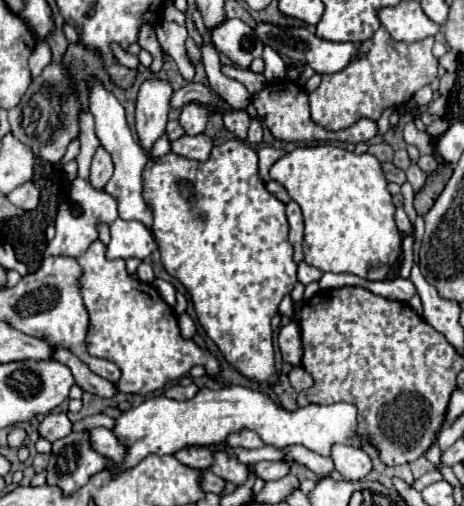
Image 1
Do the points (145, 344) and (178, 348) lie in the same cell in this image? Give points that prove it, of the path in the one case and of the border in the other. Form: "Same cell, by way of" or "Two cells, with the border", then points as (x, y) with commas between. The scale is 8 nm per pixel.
Same cell, by way of (153, 337)

